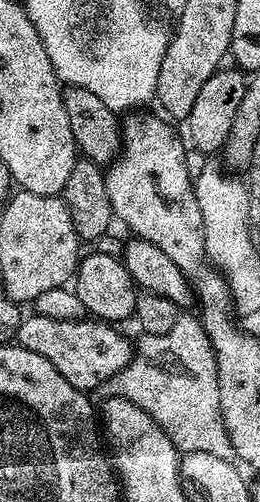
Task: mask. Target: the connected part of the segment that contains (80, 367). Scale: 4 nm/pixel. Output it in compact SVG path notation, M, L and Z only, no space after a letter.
M33 313L27 314L18 327L16 336L17 346L28 349L32 353L40 353L44 361L49 361L54 368L72 384L76 390L94 393L94 390L111 382L114 375L120 373L130 360L134 358L135 344L129 343L121 335L119 328L113 323L103 323L102 320L93 317L83 317L76 320L56 321L56 317L44 317Z

